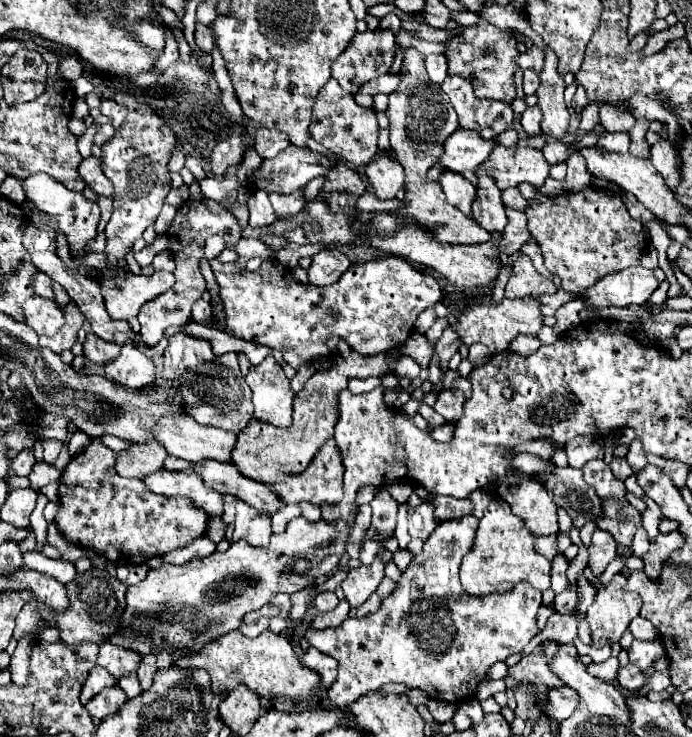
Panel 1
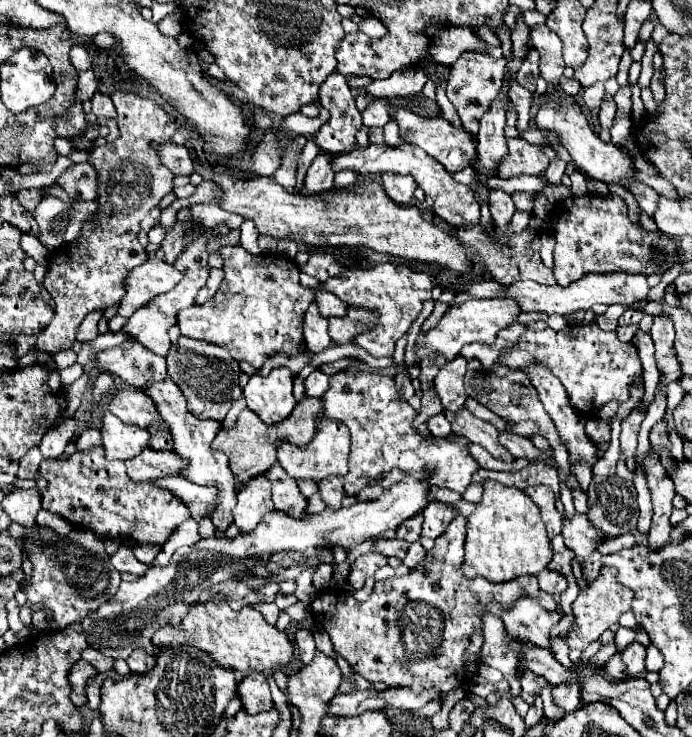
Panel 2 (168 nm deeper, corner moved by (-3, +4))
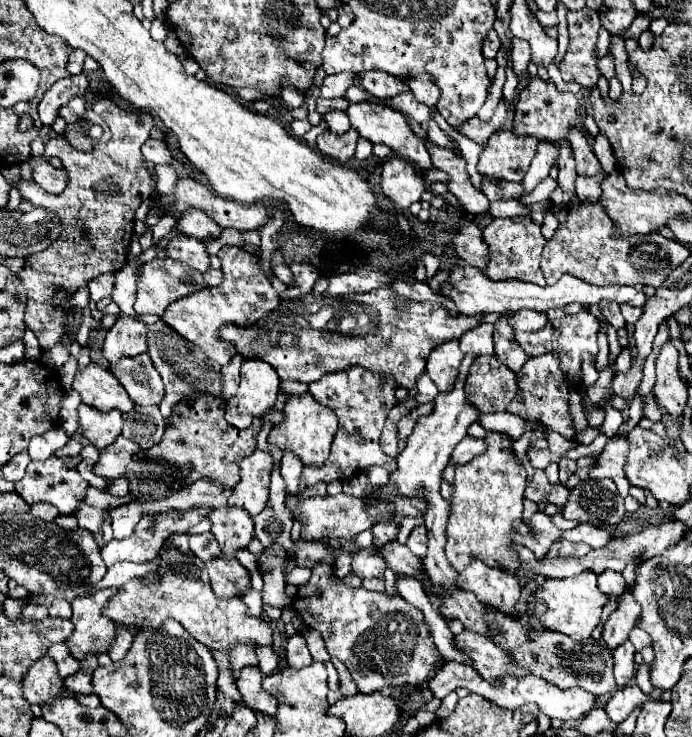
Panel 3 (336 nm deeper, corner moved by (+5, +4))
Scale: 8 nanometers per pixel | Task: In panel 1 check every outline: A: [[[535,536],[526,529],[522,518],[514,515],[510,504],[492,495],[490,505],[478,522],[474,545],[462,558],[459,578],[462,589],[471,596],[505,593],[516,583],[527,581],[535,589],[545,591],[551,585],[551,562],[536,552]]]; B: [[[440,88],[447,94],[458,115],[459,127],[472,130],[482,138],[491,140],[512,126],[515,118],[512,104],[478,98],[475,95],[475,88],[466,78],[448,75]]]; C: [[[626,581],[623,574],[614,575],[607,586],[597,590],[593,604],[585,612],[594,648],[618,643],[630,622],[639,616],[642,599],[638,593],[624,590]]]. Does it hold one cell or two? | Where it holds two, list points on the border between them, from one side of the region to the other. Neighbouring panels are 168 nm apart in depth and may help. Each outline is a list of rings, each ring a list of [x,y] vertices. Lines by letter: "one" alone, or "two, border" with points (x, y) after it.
A: one
B: one
C: one

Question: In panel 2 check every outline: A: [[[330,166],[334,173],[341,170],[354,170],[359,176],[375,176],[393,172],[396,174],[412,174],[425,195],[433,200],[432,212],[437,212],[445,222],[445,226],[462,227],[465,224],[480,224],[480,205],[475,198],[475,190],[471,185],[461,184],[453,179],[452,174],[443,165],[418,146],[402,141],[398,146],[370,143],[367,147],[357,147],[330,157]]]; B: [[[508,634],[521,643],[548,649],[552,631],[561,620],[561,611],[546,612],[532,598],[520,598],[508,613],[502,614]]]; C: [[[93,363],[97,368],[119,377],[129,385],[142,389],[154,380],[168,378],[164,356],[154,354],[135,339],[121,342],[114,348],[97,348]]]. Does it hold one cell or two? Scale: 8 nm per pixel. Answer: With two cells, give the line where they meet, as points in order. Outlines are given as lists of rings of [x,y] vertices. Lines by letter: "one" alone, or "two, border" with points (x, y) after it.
A: one
B: one
C: one

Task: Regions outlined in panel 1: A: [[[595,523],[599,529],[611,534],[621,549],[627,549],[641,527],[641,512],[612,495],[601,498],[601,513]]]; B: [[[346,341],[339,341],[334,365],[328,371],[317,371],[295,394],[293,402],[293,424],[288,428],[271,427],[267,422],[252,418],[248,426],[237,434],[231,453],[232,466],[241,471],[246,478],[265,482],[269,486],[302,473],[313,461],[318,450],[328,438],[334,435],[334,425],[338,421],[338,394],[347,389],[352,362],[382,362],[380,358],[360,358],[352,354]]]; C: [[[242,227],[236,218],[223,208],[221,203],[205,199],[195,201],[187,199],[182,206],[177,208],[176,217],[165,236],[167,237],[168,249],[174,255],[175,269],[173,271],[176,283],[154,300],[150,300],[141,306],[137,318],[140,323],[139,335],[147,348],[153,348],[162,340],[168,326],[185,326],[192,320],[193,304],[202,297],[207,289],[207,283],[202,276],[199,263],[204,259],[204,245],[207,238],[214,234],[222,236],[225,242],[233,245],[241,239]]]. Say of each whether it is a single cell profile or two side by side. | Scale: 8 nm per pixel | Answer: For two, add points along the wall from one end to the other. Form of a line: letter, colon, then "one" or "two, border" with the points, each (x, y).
A: one
B: one
C: one

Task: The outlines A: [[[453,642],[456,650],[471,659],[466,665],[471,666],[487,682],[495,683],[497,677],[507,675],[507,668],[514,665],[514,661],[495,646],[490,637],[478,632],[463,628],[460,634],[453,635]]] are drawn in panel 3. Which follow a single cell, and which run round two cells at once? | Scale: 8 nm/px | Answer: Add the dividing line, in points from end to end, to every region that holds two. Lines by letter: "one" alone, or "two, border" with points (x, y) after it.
A: one

